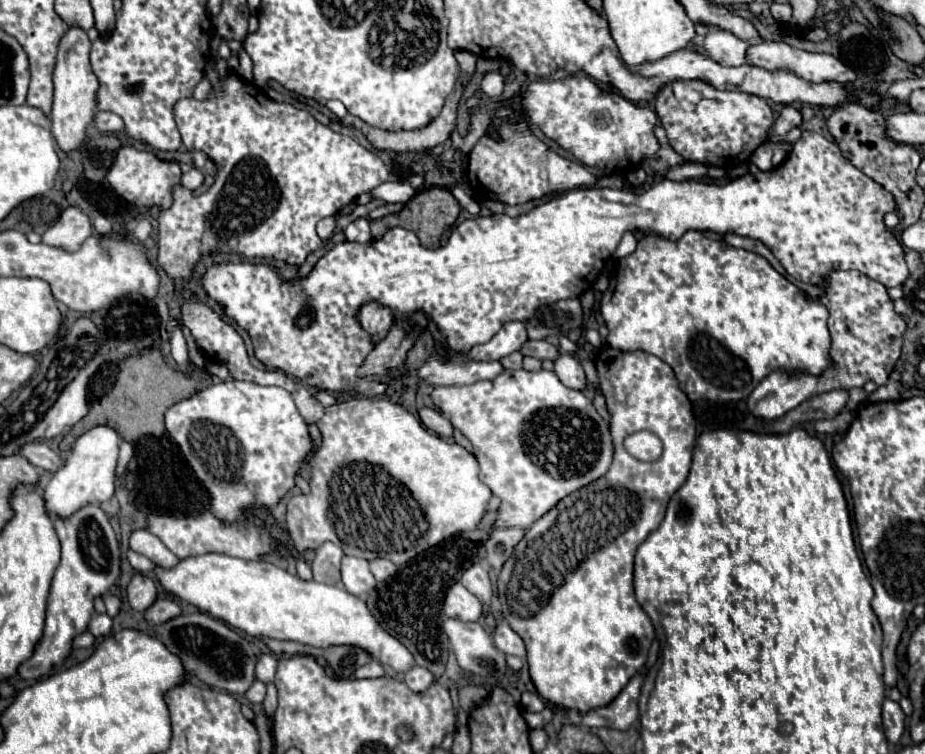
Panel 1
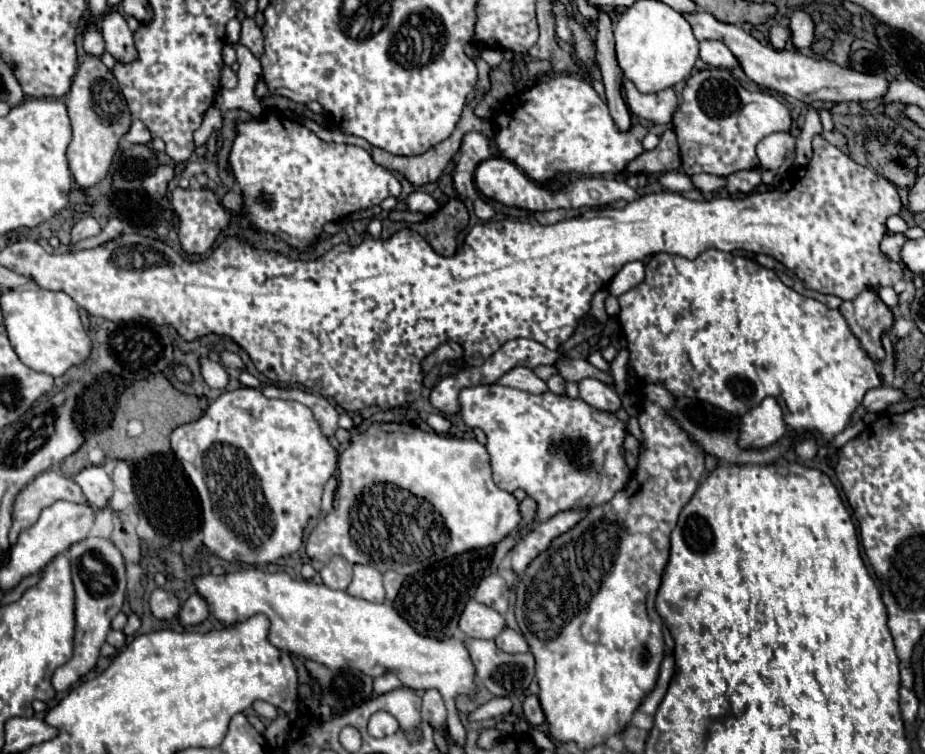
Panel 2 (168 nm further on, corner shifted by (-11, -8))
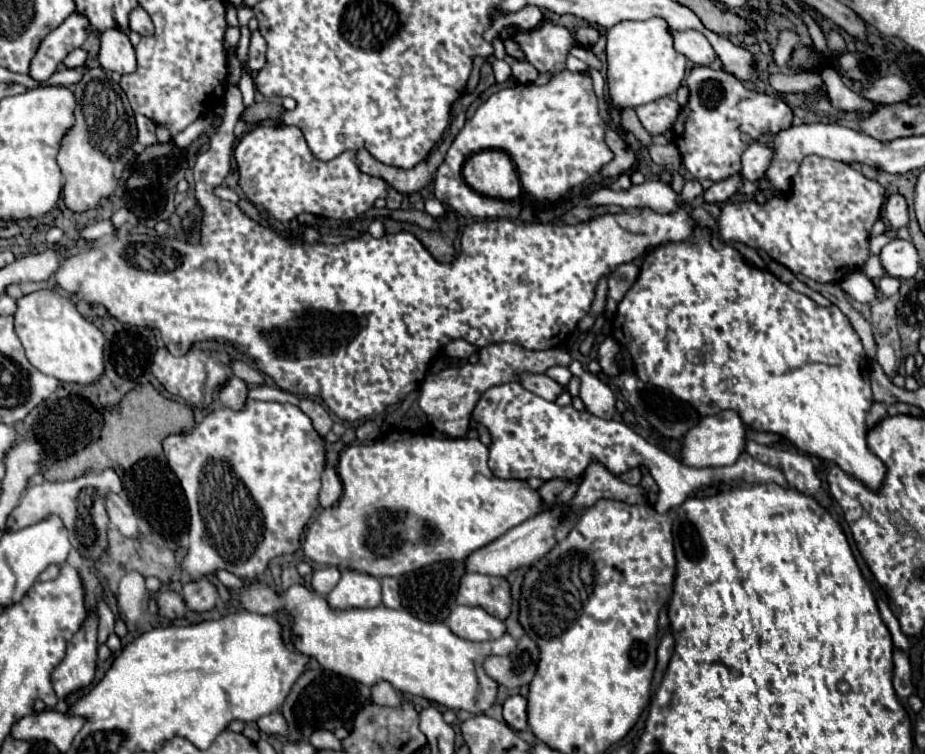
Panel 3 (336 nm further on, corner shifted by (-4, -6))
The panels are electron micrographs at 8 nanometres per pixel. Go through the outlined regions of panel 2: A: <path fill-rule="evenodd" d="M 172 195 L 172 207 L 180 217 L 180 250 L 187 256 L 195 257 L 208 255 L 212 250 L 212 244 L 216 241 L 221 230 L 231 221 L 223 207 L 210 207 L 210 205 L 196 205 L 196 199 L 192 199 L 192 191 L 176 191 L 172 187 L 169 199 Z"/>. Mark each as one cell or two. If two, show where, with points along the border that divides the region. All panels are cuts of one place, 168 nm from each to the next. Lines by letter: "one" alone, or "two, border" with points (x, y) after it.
A: one

